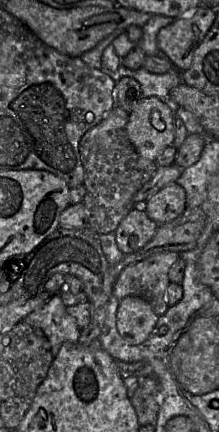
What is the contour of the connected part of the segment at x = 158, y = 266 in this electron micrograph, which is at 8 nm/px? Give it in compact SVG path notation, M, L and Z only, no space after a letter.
M165 251L126 266L115 282L113 295L119 300L128 296L141 297L150 304L158 316L163 315L169 307L166 301L166 291L170 284L169 270L179 258L180 253Z

